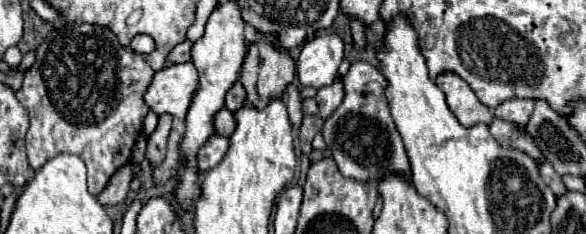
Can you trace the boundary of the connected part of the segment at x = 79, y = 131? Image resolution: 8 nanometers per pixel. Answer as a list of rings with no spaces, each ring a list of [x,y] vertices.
[[[88,23],[54,27],[36,49],[36,61],[26,71],[24,85],[16,93],[16,99],[30,115],[30,129],[26,133],[26,155],[30,167],[40,169],[48,159],[60,153],[74,153],[88,167],[88,191],[98,197],[114,171],[130,161],[132,147],[144,127],[144,117],[150,111],[150,107],[146,107],[144,93],[152,79],[154,71],[146,63],[144,55],[124,49],[110,29]]]

